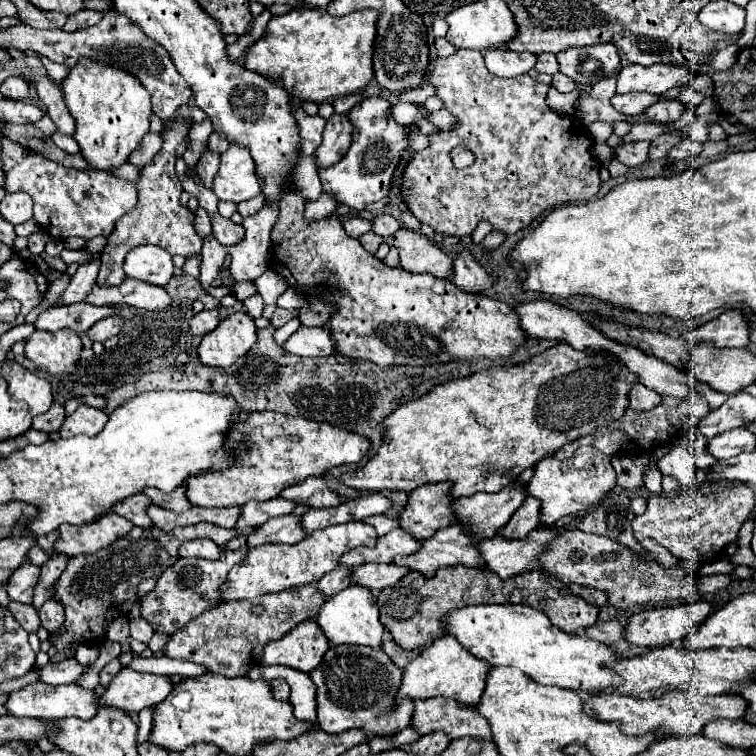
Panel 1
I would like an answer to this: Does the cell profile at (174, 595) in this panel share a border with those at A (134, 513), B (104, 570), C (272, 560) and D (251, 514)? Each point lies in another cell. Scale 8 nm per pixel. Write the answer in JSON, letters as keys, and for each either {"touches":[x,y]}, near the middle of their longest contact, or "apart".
{"A":"apart","B":{"touches":[167,567]},"C":{"touches":[228,574]},"D":"apart"}

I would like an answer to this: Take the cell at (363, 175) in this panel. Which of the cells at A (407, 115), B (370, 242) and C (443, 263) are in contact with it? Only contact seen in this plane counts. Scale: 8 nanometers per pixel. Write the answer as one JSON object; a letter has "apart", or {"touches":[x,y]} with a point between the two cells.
{"A":{"touches":[394,119]},"B":"apart","C":"apart"}

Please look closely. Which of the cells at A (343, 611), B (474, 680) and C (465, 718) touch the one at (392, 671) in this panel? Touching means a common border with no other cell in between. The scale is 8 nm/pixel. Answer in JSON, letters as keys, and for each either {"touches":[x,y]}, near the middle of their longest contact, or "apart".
{"A":{"touches":[356,644]},"B":{"touches":[399,689]},"C":{"touches":[412,712]}}

